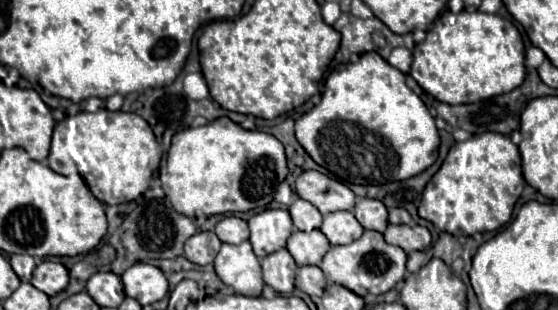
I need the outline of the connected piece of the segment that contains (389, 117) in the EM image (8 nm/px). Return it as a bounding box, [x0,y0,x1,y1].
[296,52,440,184]

